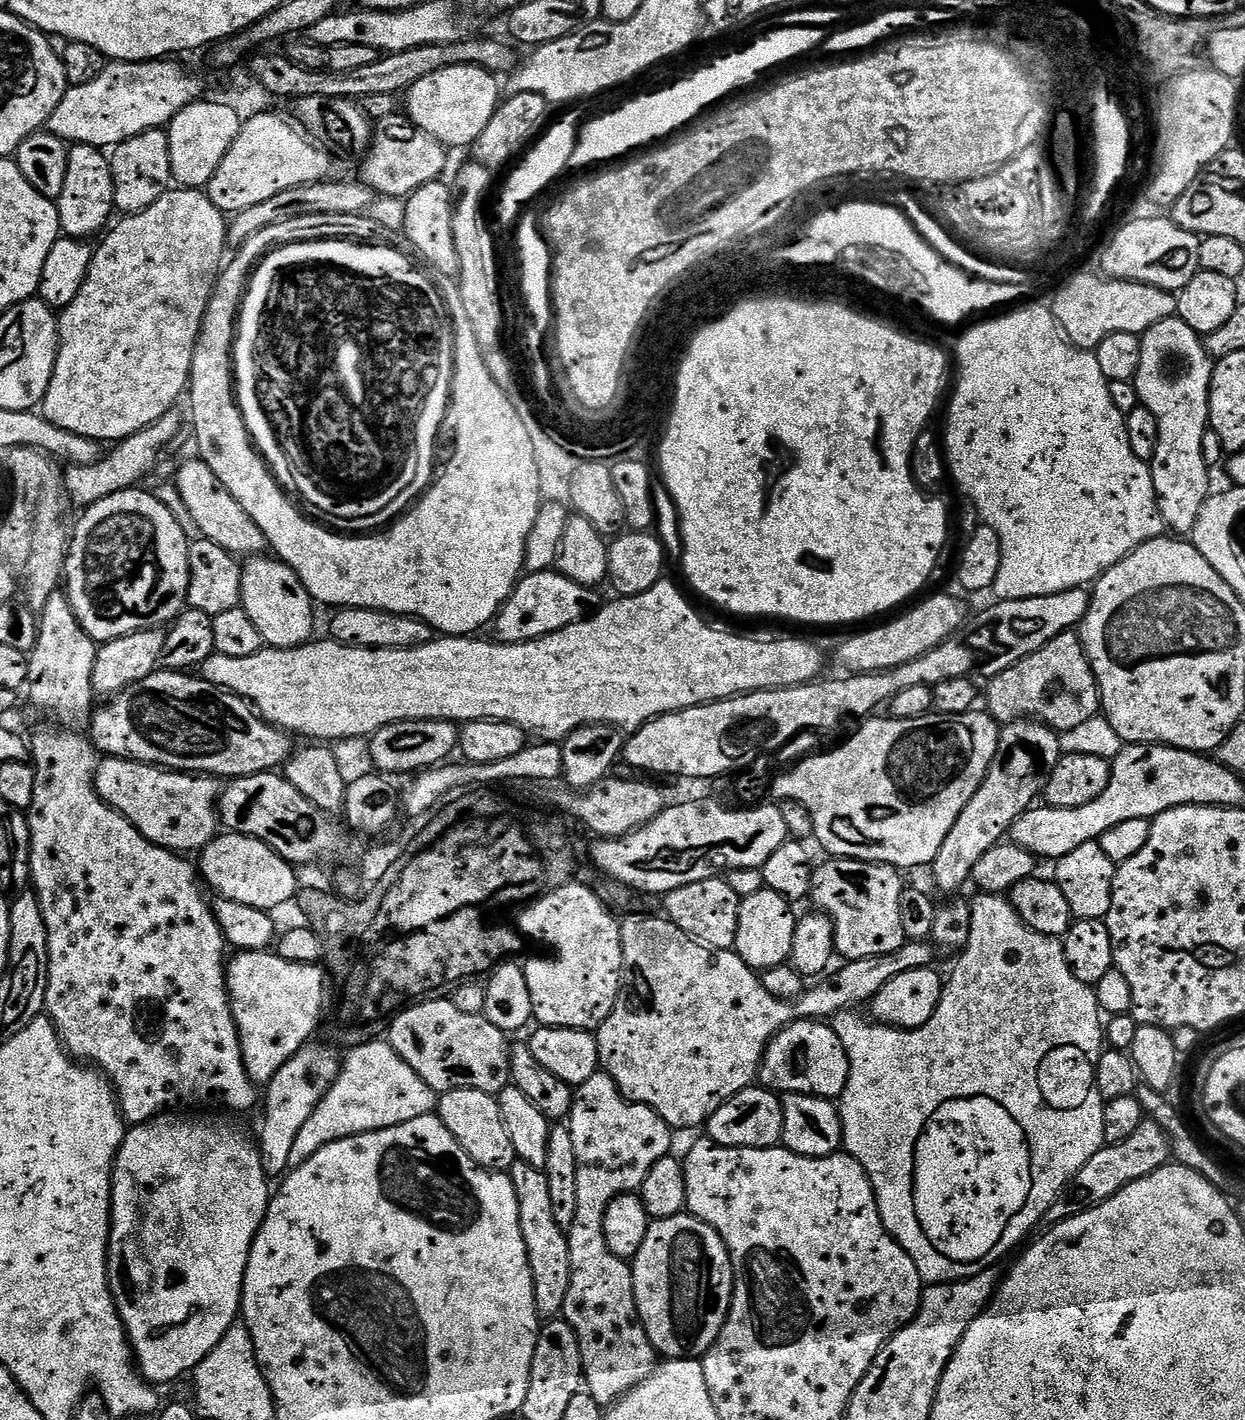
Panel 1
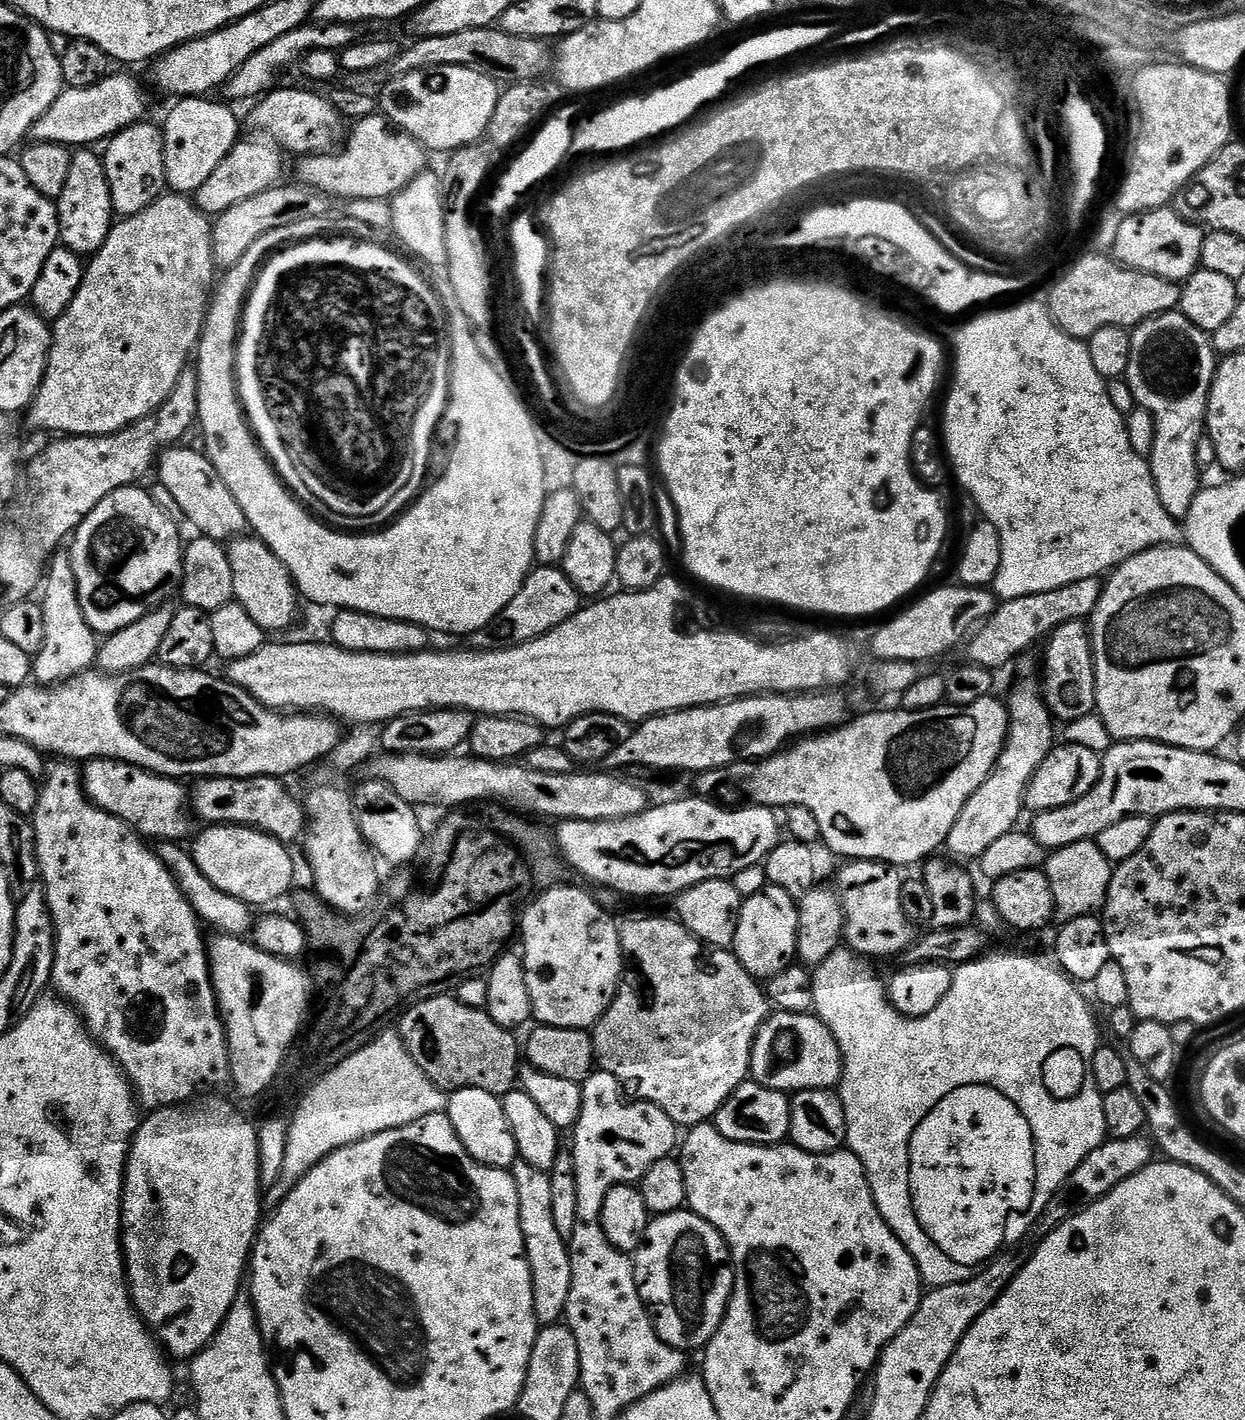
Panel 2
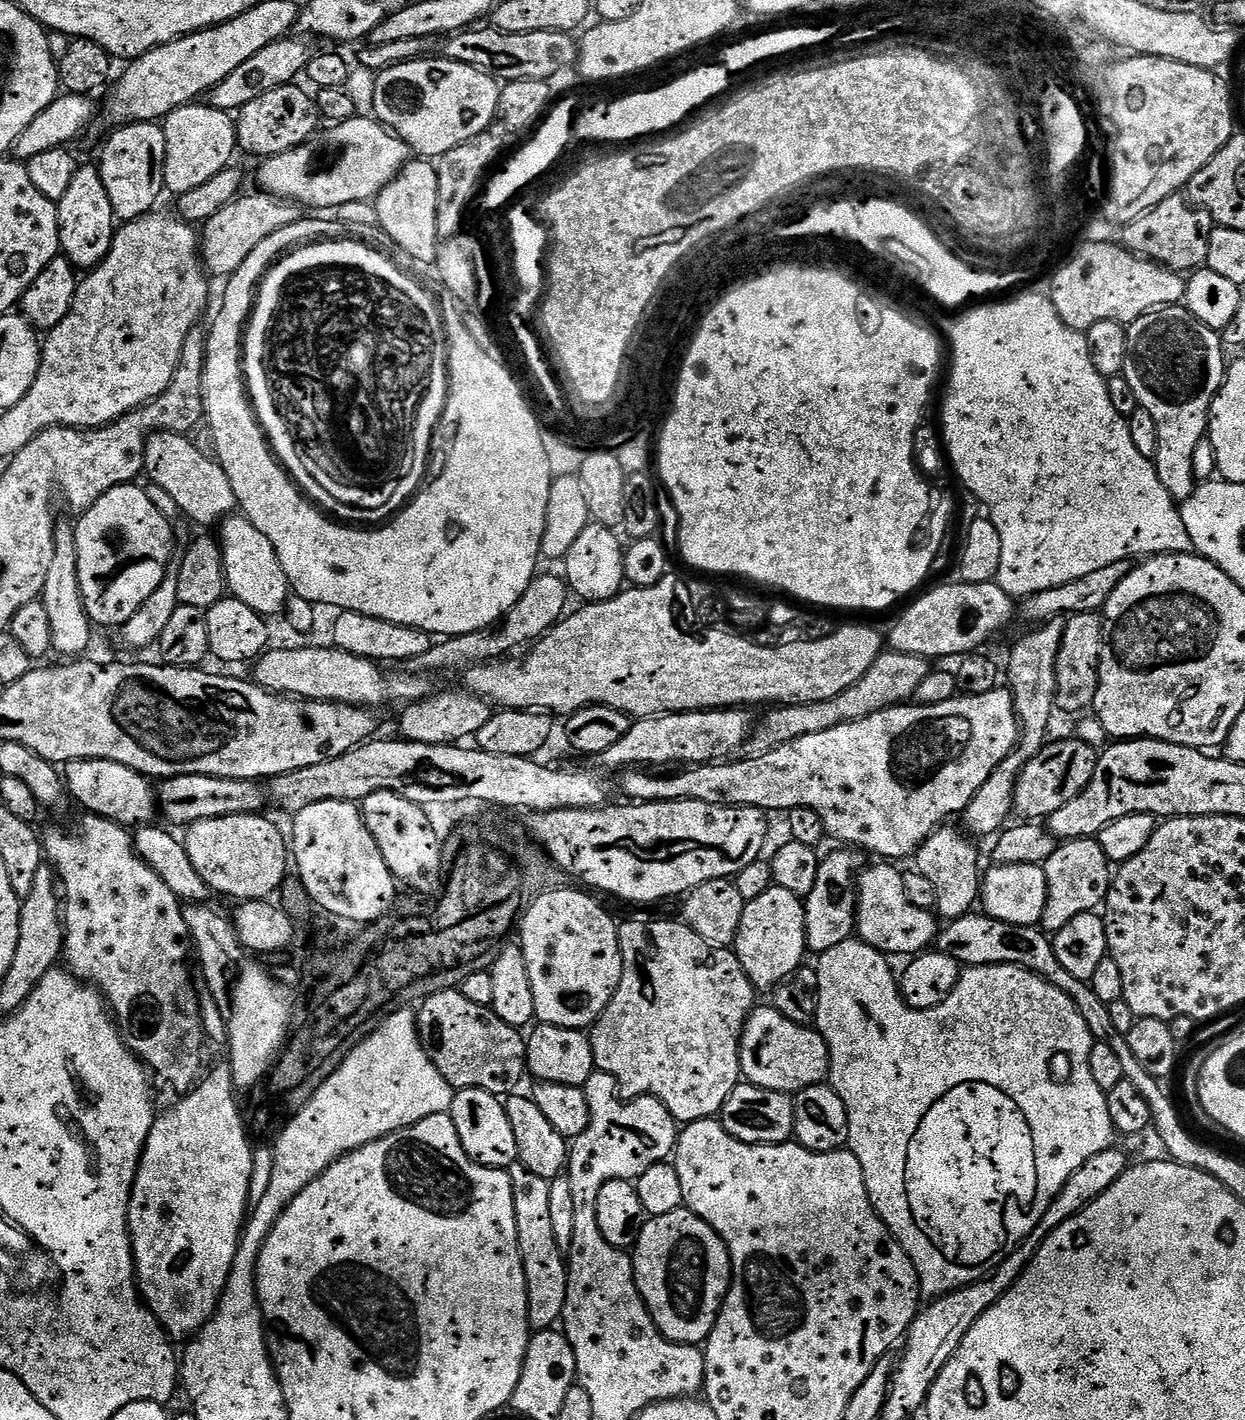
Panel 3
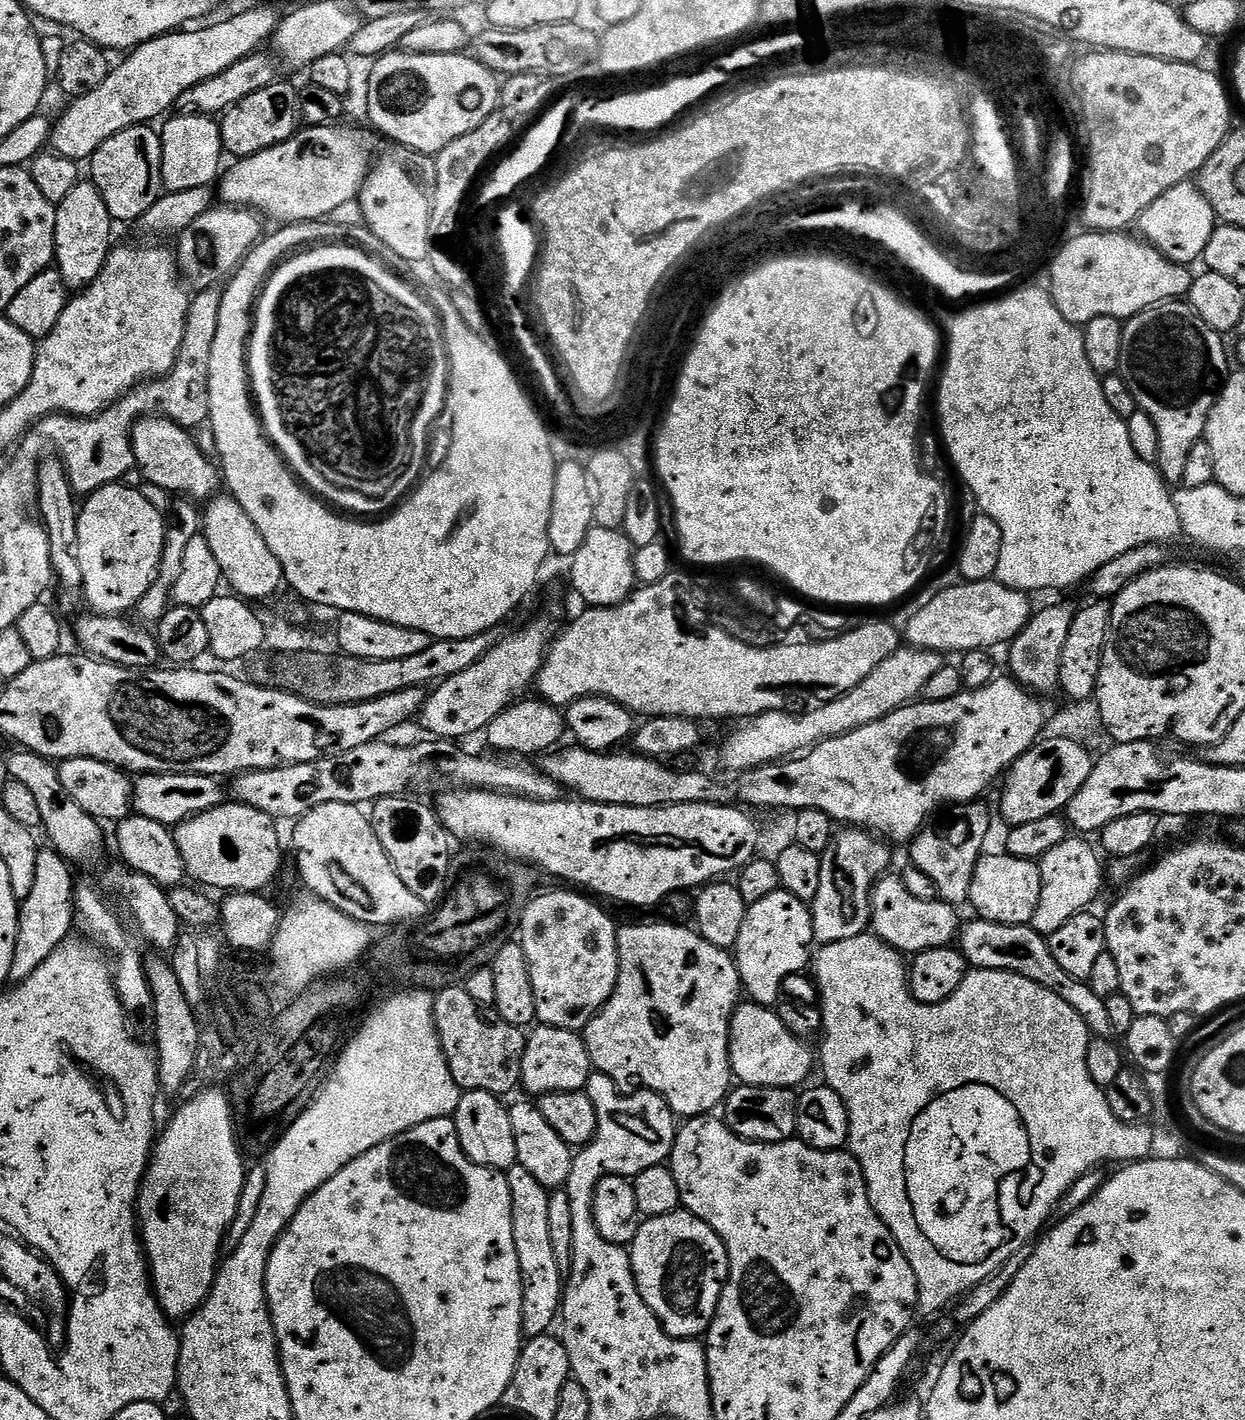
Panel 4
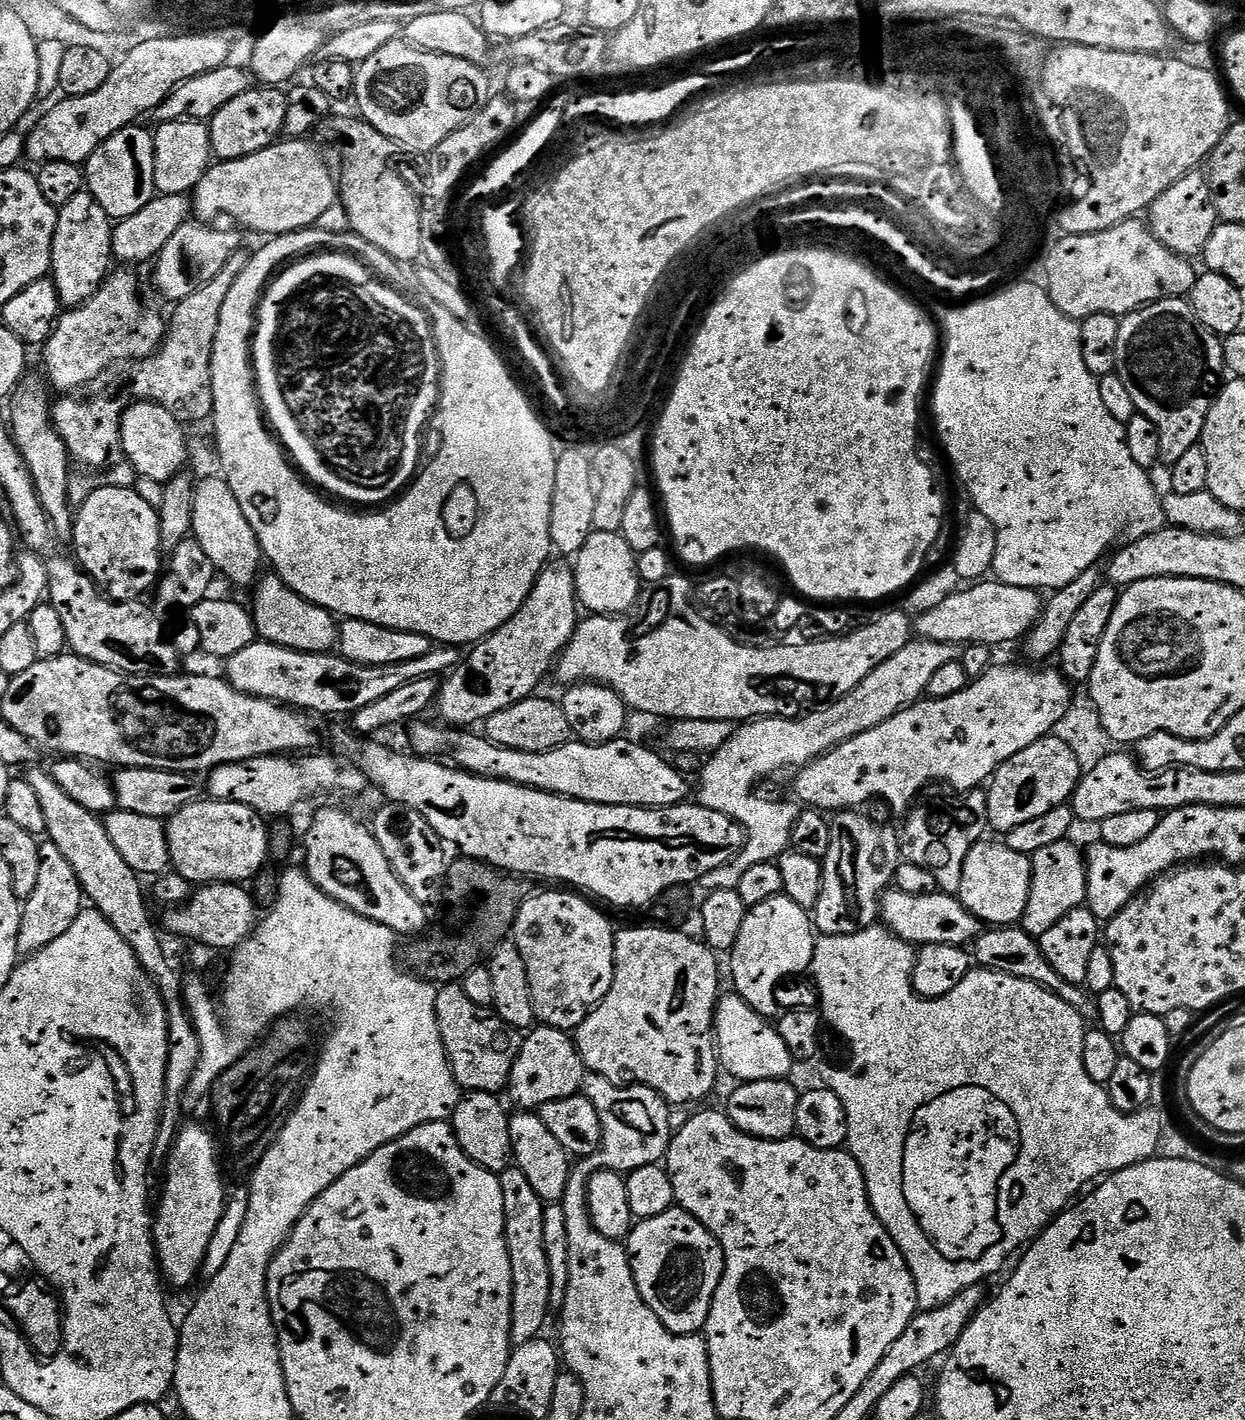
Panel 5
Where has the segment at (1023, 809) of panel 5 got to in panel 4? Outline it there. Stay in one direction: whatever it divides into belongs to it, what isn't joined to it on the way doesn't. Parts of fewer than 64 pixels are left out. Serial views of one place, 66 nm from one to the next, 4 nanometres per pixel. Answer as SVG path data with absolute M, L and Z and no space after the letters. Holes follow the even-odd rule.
M1041 739L1012 763L1003 777L1004 789L1000 792L1000 816L1005 825L1035 822L1038 818L1055 816L1067 809L1070 798L1074 798L1074 794L1082 790L1082 782L1090 778L1094 763L1094 756L1080 743L1079 739Z

